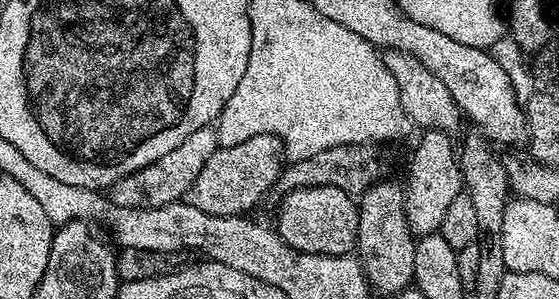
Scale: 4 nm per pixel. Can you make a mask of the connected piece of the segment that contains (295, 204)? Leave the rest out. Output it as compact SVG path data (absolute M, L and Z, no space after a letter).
M305 187L282 196L277 231L289 247L313 255L348 255L356 248L359 206L352 194L337 187Z

